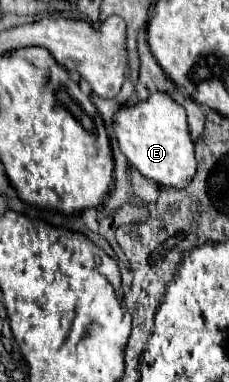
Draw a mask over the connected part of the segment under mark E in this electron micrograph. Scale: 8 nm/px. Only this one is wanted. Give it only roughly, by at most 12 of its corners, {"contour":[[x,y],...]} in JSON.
{"contour":[[155,92],[113,116],[129,164],[183,190],[197,172],[185,110]]}

